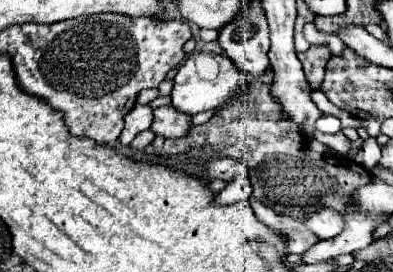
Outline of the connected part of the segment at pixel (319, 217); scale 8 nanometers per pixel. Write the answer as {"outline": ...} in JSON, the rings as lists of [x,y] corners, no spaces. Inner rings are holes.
{"outline":[[[322,208],[308,218],[304,218],[304,224],[318,236],[318,238],[334,238],[344,230],[342,216],[332,208]]]}

